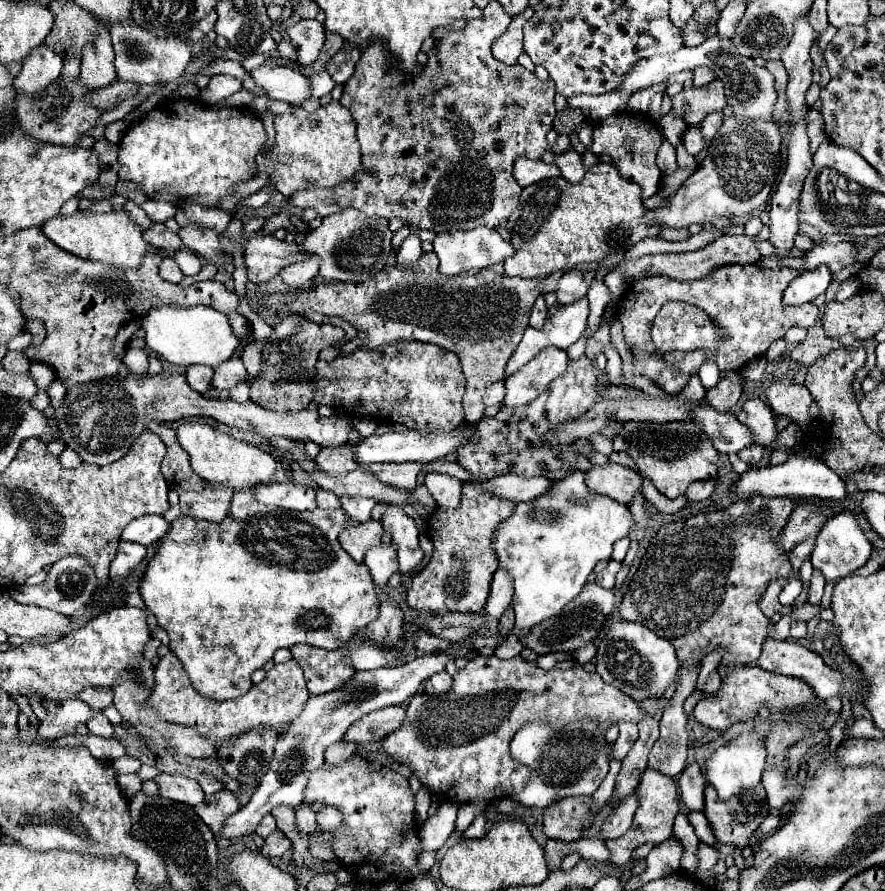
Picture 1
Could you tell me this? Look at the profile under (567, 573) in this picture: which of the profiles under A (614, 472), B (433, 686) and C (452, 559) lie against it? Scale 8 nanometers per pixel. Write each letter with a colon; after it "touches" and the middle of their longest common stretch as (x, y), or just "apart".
A: touches (599, 494)
B: apart
C: touches (496, 531)

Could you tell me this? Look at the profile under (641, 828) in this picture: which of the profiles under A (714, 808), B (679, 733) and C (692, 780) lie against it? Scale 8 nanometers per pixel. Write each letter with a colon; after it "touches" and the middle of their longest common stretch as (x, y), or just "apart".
A: apart
B: touches (661, 773)
C: touches (678, 789)

